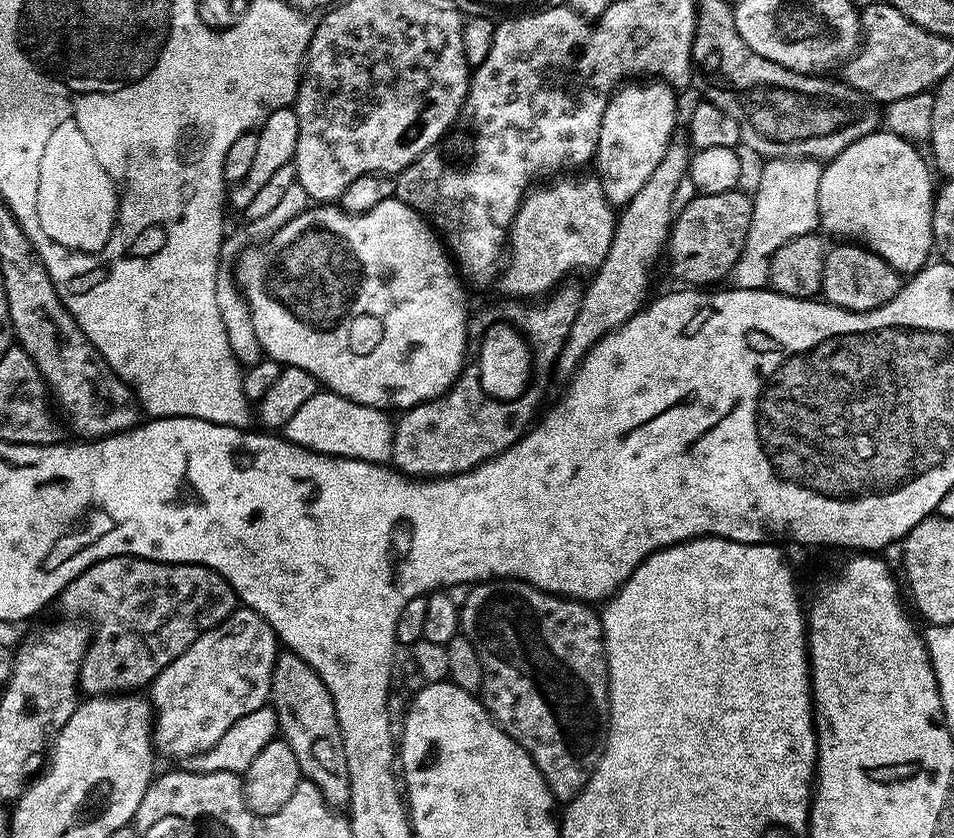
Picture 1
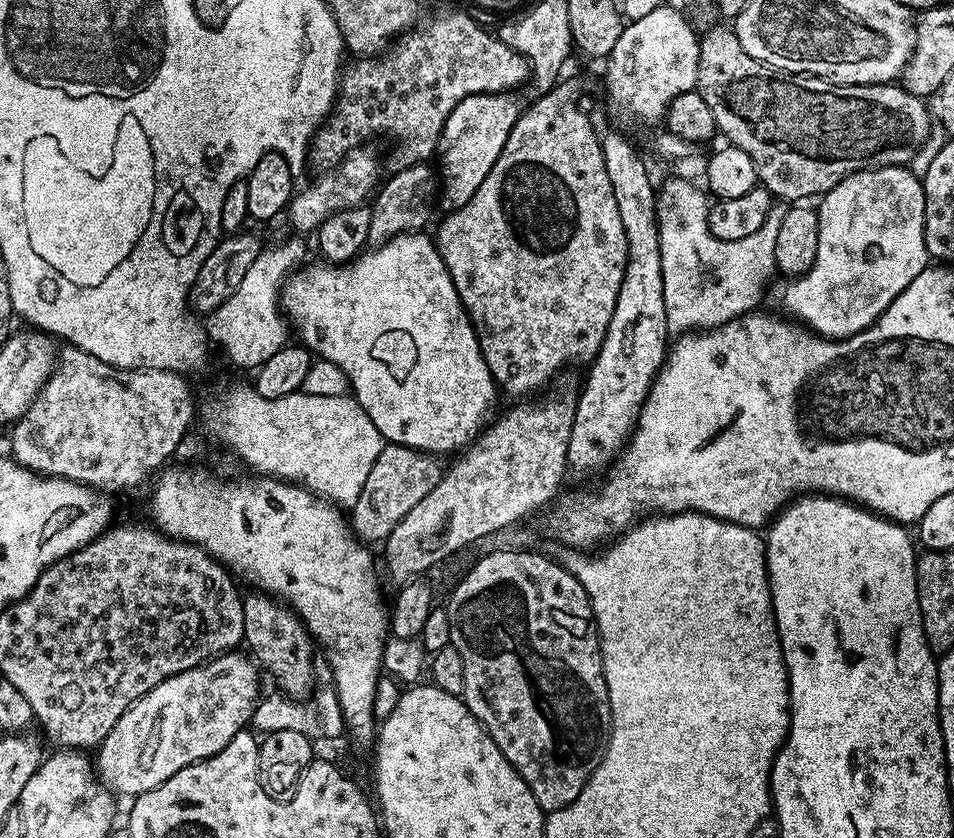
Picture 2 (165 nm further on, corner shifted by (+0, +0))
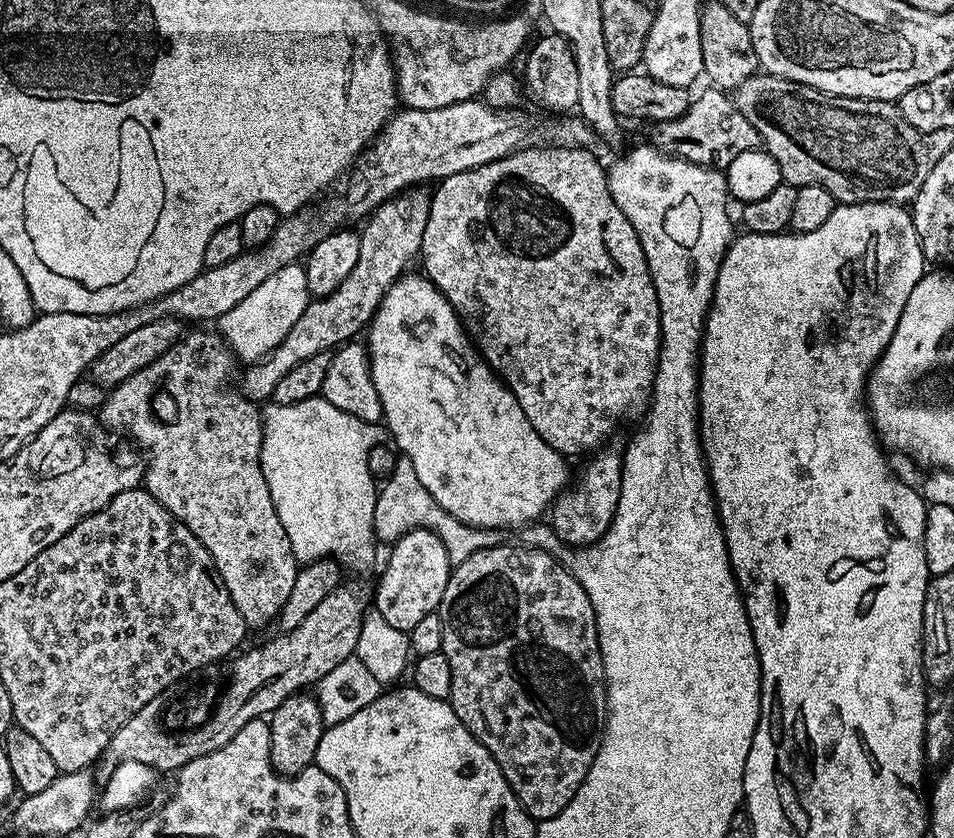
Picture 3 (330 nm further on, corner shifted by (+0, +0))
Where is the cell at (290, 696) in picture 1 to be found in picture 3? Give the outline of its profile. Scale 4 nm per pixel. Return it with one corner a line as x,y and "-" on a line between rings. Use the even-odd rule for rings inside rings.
185,331
180,339
170,345
160,357
154,359
144,369
130,374
124,381
113,387
107,393
109,396
105,398
104,405
101,406
100,412
98,411
98,416
109,429
125,428
137,440
135,443
141,449
143,449
142,447
148,448
148,460
146,456
146,467
142,481
143,487
170,515
181,520
194,534
194,538
198,538
198,542
202,542
202,546
206,546
234,606
238,606
238,614
242,614
245,625
249,629
264,628
271,620
273,623
279,617
282,606
286,606
286,602
290,598
290,590
294,590
298,561
292,552
290,538
286,538
286,530
282,530
282,521
278,519
278,510
274,510
274,498
270,498
270,486
266,486
266,478
262,474
260,455
262,454
262,438
264,437
264,417
257,401
248,399
239,387
234,386
234,380
231,380
231,376
237,375
236,366
238,366
237,356
232,352
231,346
220,336
219,331

